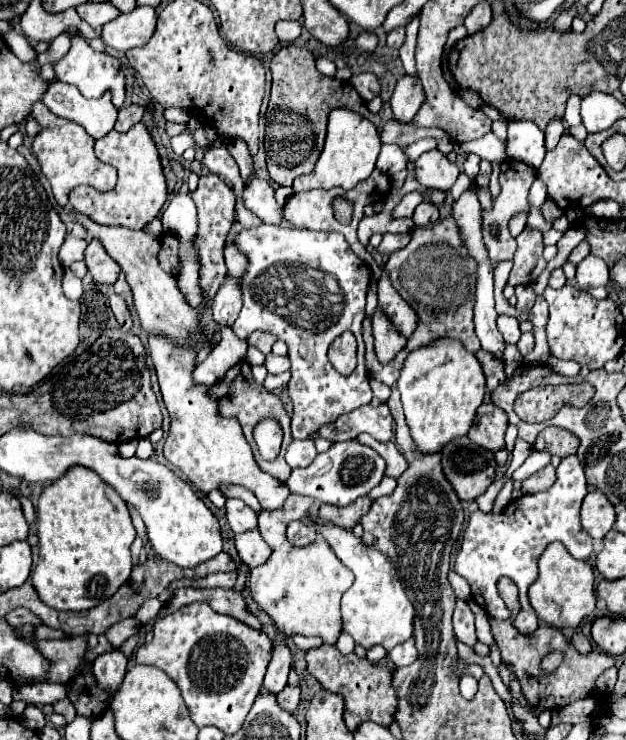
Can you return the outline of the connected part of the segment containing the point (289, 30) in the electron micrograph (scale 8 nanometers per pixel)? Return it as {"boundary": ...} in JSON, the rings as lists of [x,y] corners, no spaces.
{"boundary":[[[278,21],[276,23],[276,33],[278,33],[280,43],[296,41],[300,37],[300,31],[302,31],[302,25],[298,21]]]}

